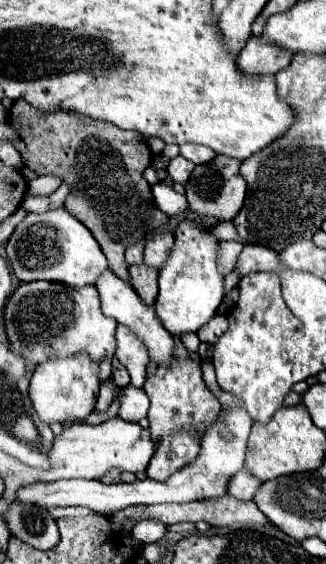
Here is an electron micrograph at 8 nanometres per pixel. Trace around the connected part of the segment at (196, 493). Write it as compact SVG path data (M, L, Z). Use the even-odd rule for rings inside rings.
M231 411L225 415L225 419L217 421L203 437L201 441L201 453L199 457L179 469L169 477L169 481L159 483L155 479L137 479L132 483L115 483L105 485L101 481L85 481L85 479L69 479L69 481L55 481L55 483L35 483L29 487L23 487L17 491L19 501L29 501L45 509L53 507L87 507L91 511L111 515L119 509L127 509L127 505L157 505L161 503L189 503L221 497L227 491L227 481L243 467L245 463L245 449L247 449L247 437L251 431L251 417L245 411ZM221 425L225 425L235 437L231 441L225 441L221 437Z

